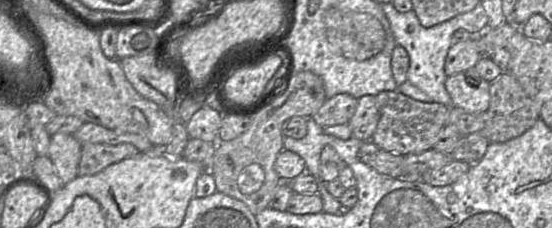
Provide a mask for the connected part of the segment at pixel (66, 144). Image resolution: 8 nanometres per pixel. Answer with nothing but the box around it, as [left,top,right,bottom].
[48,133,81,184]

